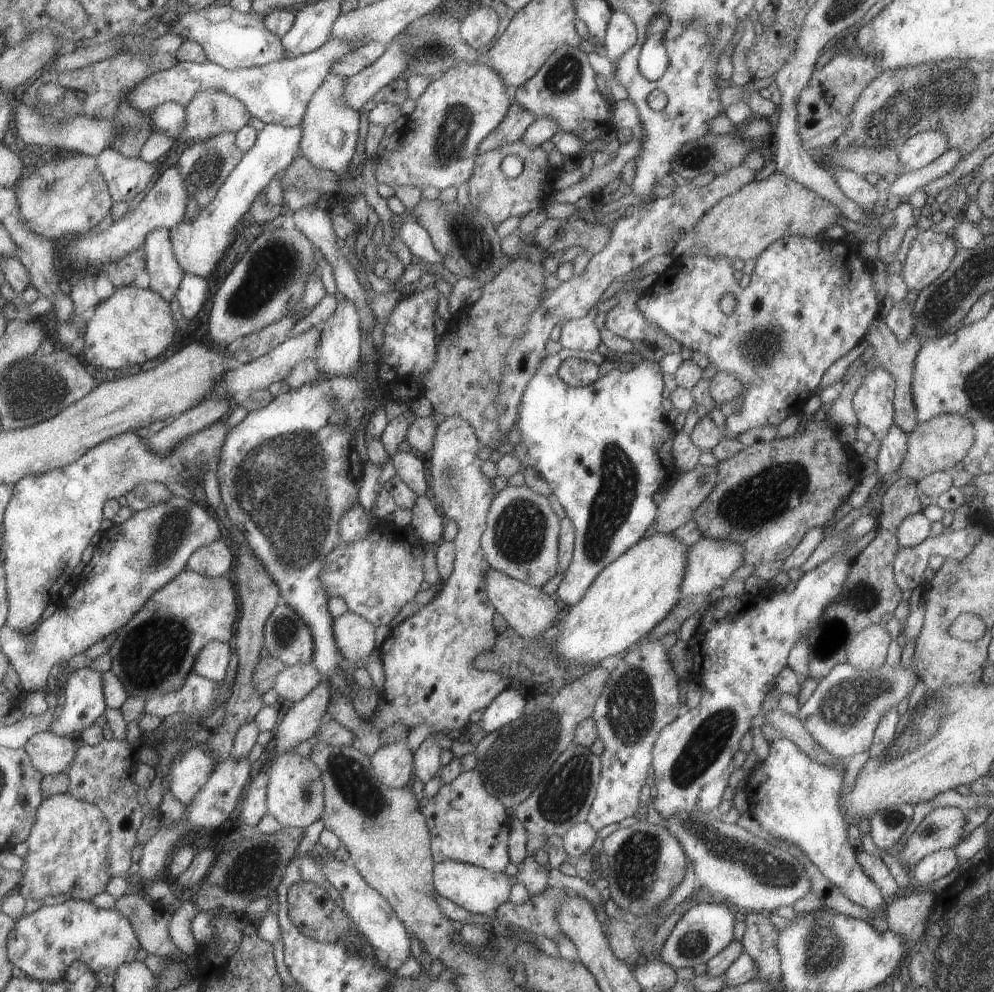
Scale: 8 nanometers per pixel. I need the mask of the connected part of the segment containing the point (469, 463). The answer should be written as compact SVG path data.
M445 417L445 420L443 420L441 424L437 425L437 428L435 428L435 436L433 436L433 448L431 448L430 453L431 458L428 458L430 476L427 482L429 490L428 495L434 501L434 504L437 506L439 512L442 515L447 516L447 518L451 518L451 520L453 520L457 526L457 533L452 540L454 546L453 568L449 578L446 580L446 583L443 584L443 588L439 590L432 600L430 600L424 606L421 606L421 608L419 608L415 613L405 618L404 621L399 622L395 628L389 630L389 634L384 638L379 647L379 653L382 657L383 674L385 678L385 682L383 682L383 694L379 696L376 709L371 714L370 720L363 724L373 726L375 730L382 731L384 728L387 728L387 726L395 724L395 722L400 722L403 725L405 724L405 726L407 726L409 729L413 728L413 726L417 726L417 724L429 724L431 731L462 730L465 727L465 724L467 724L469 721L469 716L471 713L483 710L483 708L485 708L485 706L487 706L487 704L489 704L489 702L491 702L491 700L497 696L497 694L509 686L509 678L507 678L507 676L503 676L503 674L499 674L499 672L480 671L473 668L473 660L475 660L475 656L477 656L479 652L483 653L485 650L489 651L492 648L496 638L496 633L495 630L493 630L493 624L491 623L491 618L496 611L494 610L491 602L489 602L487 594L485 594L485 584L483 584L483 576L487 574L488 564L480 548L480 536L483 530L485 530L487 511L489 510L489 505L491 504L491 500L493 500L494 496L491 489L491 480L486 478L480 470L481 464L484 461L479 457L480 447L479 440L477 440L477 436L475 436L473 428L469 426L469 422L459 417Z

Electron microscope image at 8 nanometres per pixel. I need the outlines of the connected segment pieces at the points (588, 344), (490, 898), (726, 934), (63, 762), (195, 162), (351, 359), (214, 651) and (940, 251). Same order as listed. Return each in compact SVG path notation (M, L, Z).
M596 304L585 316L569 320L560 326L560 336L558 343L563 349L573 349L583 352L593 352L599 346L600 332L593 324L597 316Z
M443 860L433 863L432 876L434 890L441 898L450 900L455 906L460 906L470 913L494 913L498 906L509 900L511 884L505 872L491 872L468 862L463 864L455 860Z
M713 903L694 904L675 922L670 934L659 950L659 960L673 969L695 968L709 962L717 952L721 952L733 938L735 918L727 906Z
M47 731L34 734L22 747L31 764L42 775L59 774L66 771L73 762L75 746L71 742Z
M219 132L207 140L185 146L179 155L176 166L183 178L183 186L197 206L203 208L213 200L215 192L219 190L219 186L223 184L231 170L239 164L243 153L235 146L235 132Z
M340 295L333 313L319 325L319 328L319 346L314 359L318 370L327 376L355 376L359 354L361 354L359 351L361 330L359 330L359 318L353 300Z
M211 640L197 653L192 664L192 672L215 682L222 682L230 655L229 641Z
M931 228L918 231L901 267L900 275L907 288L919 292L933 282L947 270L957 247L957 242L945 232Z

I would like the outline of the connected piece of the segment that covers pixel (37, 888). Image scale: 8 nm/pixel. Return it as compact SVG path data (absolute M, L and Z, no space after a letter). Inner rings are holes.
M65 792L44 798L25 840L27 848L19 869L21 880L16 891L23 900L40 900L45 896L67 894L75 900L89 900L105 890L111 878L107 868L109 824L95 804L77 800Z

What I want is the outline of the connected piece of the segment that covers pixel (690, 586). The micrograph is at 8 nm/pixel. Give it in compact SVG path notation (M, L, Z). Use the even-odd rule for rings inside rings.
M701 537L687 548L687 558L685 558L685 572L683 580L679 584L680 597L689 595L710 594L716 588L723 587L731 574L743 566L743 548L733 542L717 540L712 537Z

